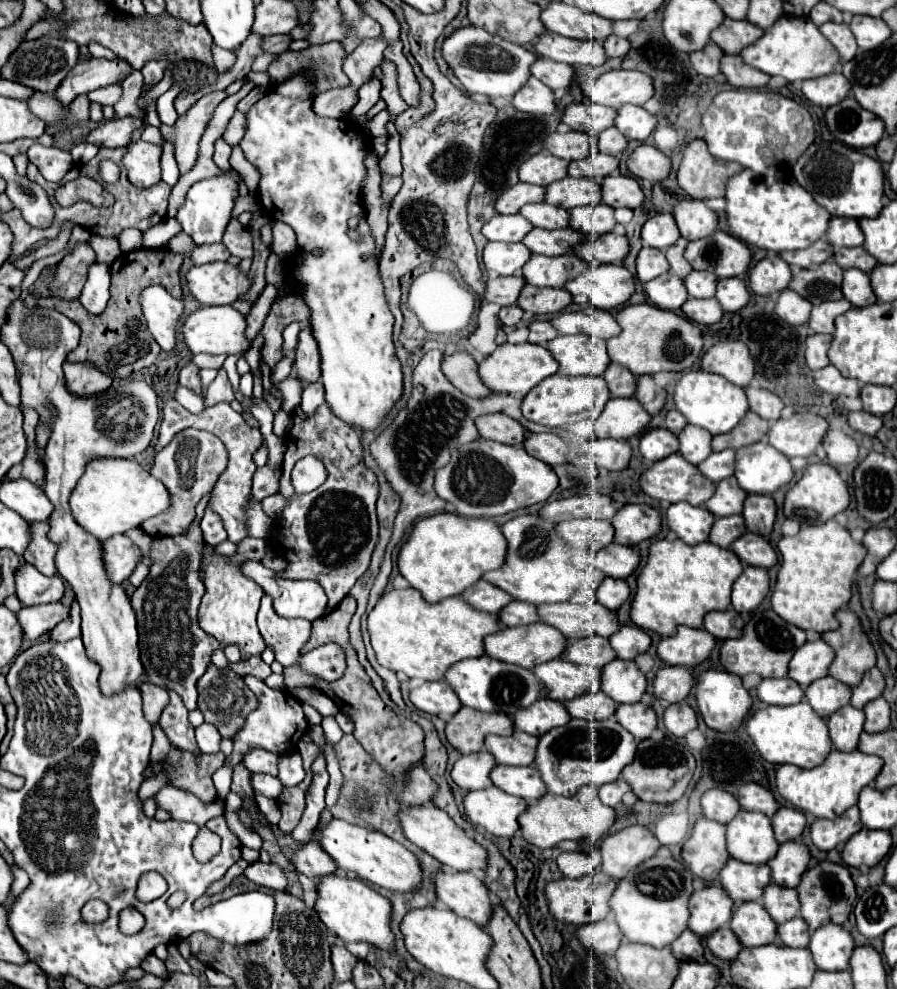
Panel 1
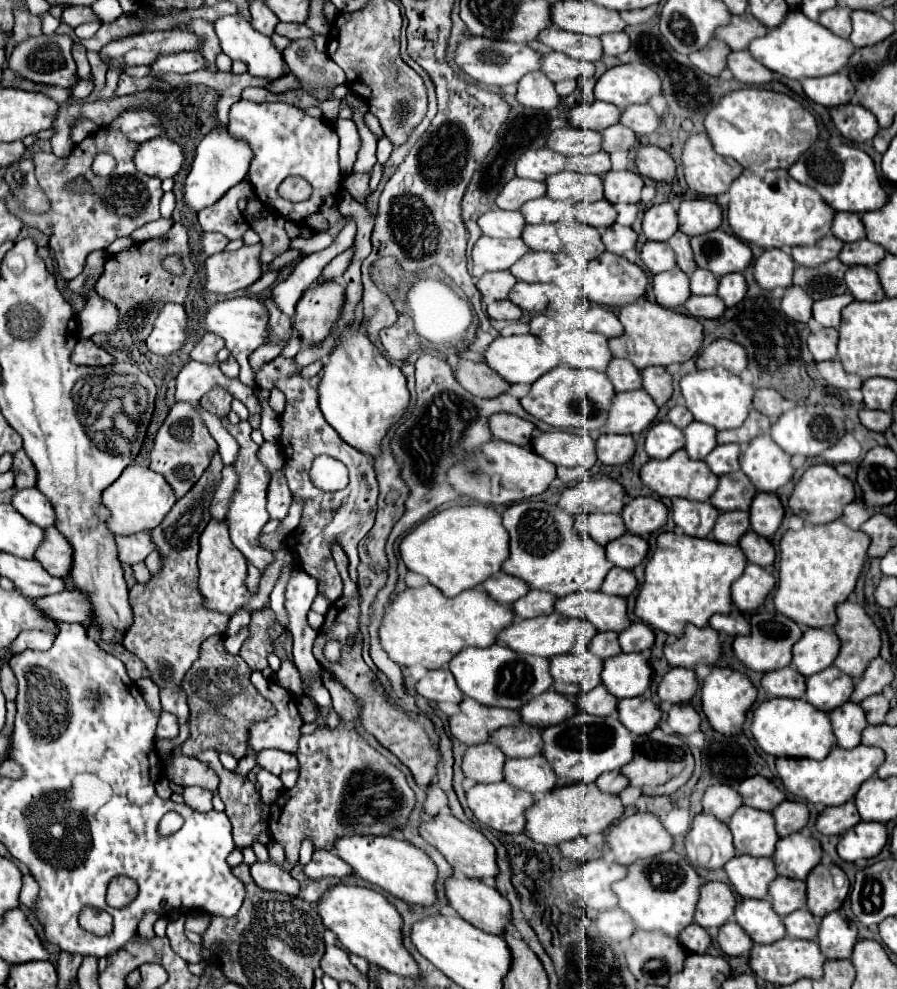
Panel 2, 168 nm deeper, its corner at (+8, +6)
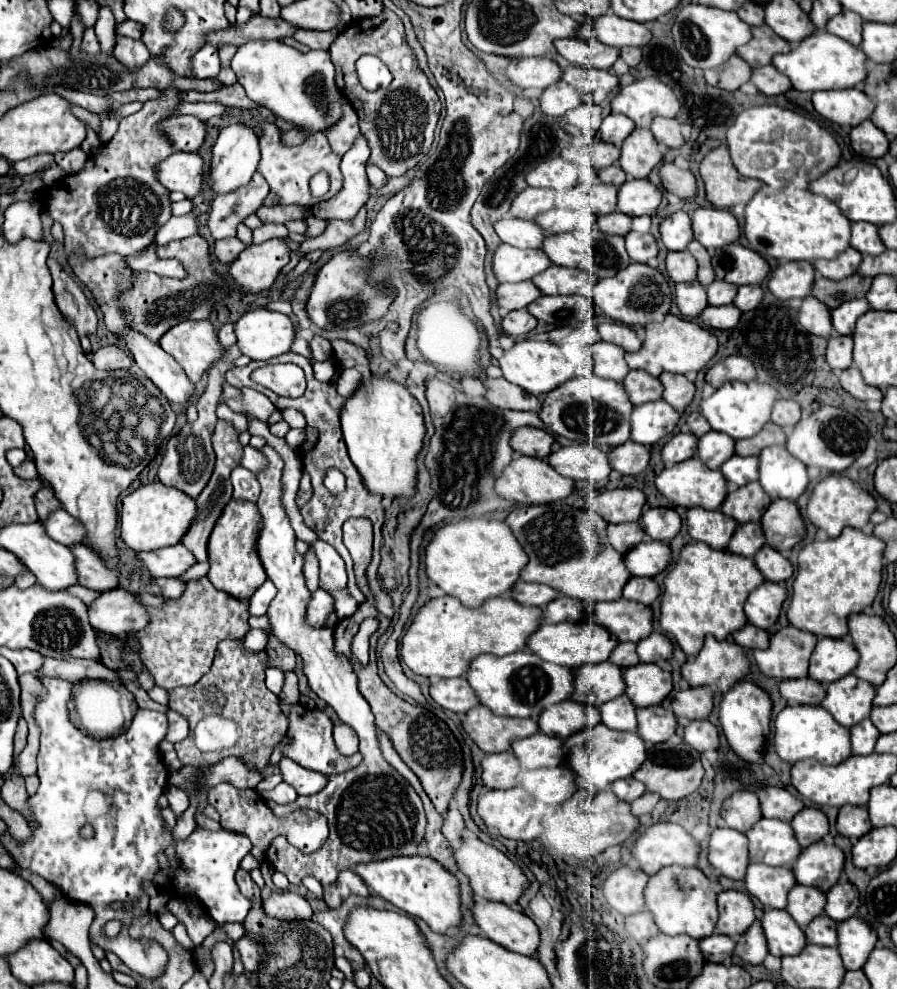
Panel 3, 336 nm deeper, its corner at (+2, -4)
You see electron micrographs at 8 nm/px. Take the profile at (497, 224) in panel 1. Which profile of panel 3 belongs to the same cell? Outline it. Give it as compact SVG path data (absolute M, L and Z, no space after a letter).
M505 217L495 223L495 231L499 239L507 245L527 249L527 247L541 247L543 245L543 231L539 229L537 223L533 221L523 221L523 219L513 219Z

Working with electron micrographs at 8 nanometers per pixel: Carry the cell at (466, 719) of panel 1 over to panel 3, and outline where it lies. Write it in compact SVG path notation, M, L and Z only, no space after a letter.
M477 705L467 713L463 729L483 753L509 751L513 739L529 737L539 731L533 719L497 717L485 705Z

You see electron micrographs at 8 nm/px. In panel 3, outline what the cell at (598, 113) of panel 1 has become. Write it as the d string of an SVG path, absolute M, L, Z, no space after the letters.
M609 113L599 129L599 135L605 143L613 143L613 145L621 145L623 139L635 129L635 123L625 117L625 115L617 115L617 113Z

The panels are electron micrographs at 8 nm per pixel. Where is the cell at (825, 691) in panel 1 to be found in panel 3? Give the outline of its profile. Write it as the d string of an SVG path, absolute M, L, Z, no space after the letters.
M845 675L843 679L827 687L827 695L821 707L827 709L837 723L849 729L855 723L869 717L869 711L873 707L871 703L873 697L875 689L871 683L857 679L855 675Z

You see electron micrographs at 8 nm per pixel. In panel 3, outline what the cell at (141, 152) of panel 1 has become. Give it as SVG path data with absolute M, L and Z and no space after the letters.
M171 153L155 167L157 179L169 191L181 191L185 197L195 197L201 191L203 159L197 153Z

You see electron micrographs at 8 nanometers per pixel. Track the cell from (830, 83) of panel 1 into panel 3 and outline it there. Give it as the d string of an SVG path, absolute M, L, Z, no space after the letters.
M857 87L817 91L813 93L813 107L825 119L849 127L855 127L861 121L869 119L875 109L873 101Z

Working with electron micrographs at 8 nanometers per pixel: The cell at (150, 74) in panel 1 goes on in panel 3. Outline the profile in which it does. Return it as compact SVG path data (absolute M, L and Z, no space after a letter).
M211 45L201 47L193 59L191 59L191 71L197 79L209 79L209 77L217 77L221 67L219 67L219 57L217 57L217 49L213 49Z

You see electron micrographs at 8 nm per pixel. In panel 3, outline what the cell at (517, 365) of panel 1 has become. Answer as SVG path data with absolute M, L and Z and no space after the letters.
M533 339L517 341L513 349L503 353L503 357L499 359L499 367L507 381L519 385L523 391L531 395L543 395L573 377L573 369L567 365L559 347L549 341L533 341Z

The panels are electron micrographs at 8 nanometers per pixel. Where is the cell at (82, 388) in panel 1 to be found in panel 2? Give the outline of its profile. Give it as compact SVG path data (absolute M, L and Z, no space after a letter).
M81 339L77 345L75 345L75 351L73 351L73 361L77 365L107 365L111 363L115 357L101 349L99 345L95 345L91 339Z

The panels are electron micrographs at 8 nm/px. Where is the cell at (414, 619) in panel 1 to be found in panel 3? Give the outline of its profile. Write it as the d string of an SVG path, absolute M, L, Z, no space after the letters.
M449 595L435 597L417 611L413 623L405 629L405 635L401 637L401 643L399 643L399 657L413 673L423 675L423 677L463 677L469 667L469 659L481 653L503 657L503 655L525 649L527 639L539 627L539 621L541 621L539 607L519 605L511 597L487 599L481 607L475 607L475 609L463 607L455 597L449 597Z

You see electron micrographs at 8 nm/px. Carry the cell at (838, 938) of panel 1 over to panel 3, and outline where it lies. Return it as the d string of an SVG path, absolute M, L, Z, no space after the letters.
M859 917L845 919L837 925L837 949L847 971L861 969L877 941L875 931Z

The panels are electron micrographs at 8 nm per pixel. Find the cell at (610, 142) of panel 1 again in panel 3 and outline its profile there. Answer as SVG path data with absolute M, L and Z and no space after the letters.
M635 129L621 145L619 165L635 179L645 179L661 163L661 151L649 129Z

